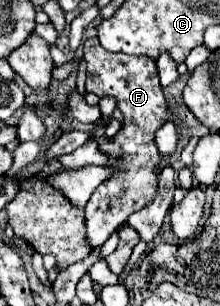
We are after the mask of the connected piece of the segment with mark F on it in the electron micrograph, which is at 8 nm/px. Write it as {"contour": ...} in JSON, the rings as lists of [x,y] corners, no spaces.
{"contour":[[[88,38],[84,42],[84,60],[86,60],[86,92],[96,96],[112,96],[116,100],[118,110],[128,120],[122,130],[110,138],[108,142],[100,144],[98,150],[108,156],[106,166],[114,168],[114,176],[106,180],[106,184],[98,186],[92,198],[86,204],[86,234],[92,246],[102,246],[108,236],[120,228],[126,218],[146,204],[150,204],[158,194],[158,176],[160,176],[160,154],[156,148],[156,130],[162,128],[166,122],[178,122],[178,128],[184,126],[184,120],[174,116],[170,110],[158,82],[158,72],[154,60],[146,56],[128,56],[128,54],[114,54],[100,46],[98,38]]]}

